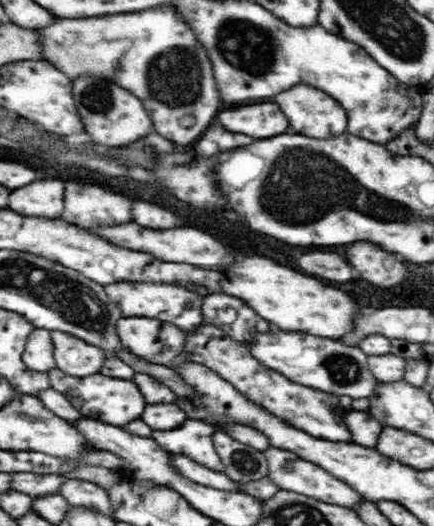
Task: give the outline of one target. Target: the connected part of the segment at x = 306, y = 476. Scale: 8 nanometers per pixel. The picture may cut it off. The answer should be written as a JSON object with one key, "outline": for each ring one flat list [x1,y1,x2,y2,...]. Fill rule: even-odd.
{"outline":[[272,447,263,454,268,457,268,464,270,464,269,478,281,489,303,494,318,499,320,502,334,503,348,509,354,509,366,501,348,483,335,478,328,471,323,470,320,465,309,462,308,459,301,459,293,451]]}

